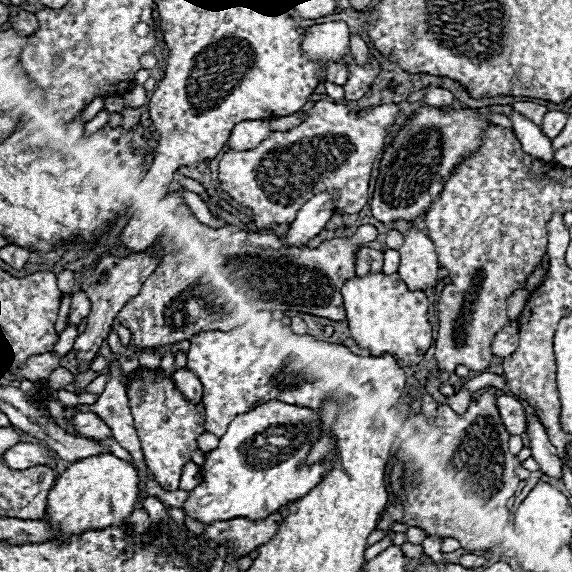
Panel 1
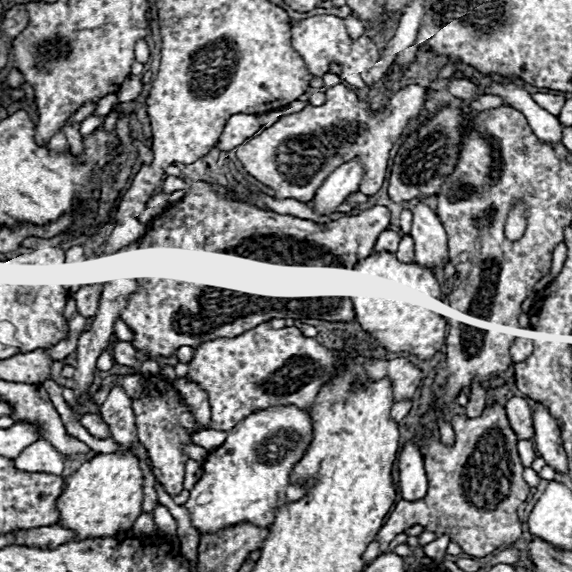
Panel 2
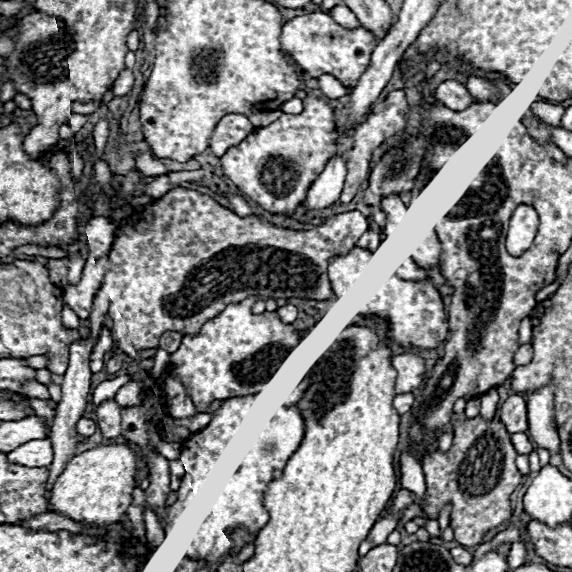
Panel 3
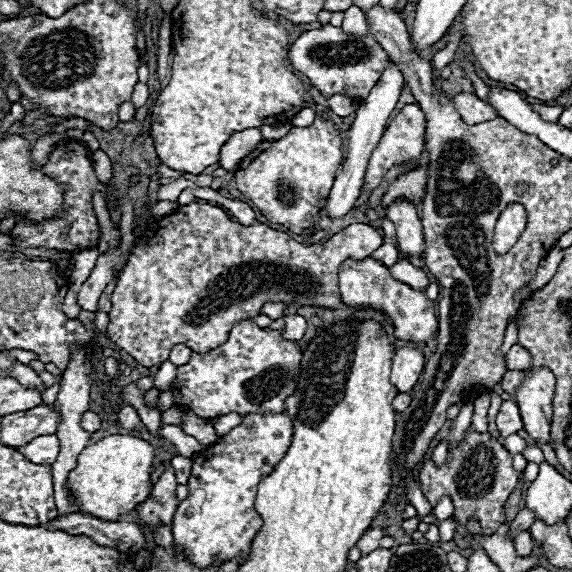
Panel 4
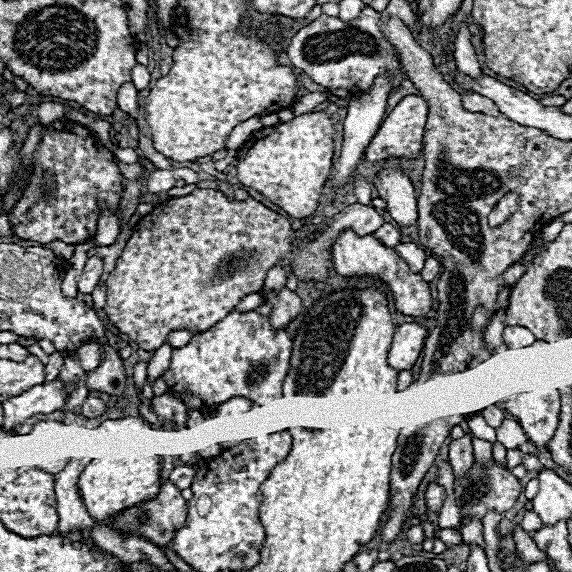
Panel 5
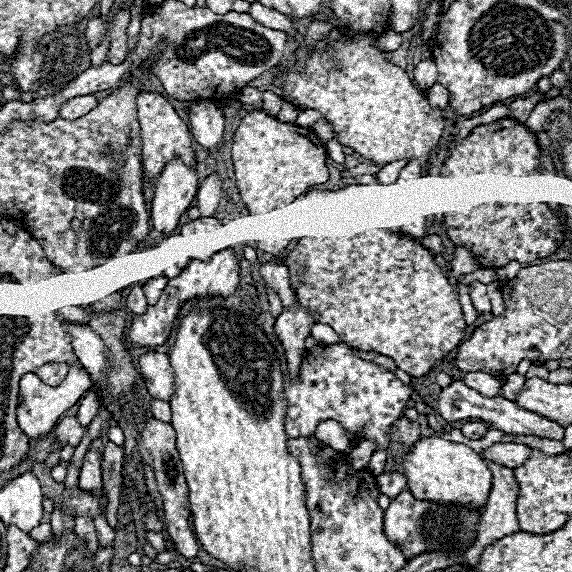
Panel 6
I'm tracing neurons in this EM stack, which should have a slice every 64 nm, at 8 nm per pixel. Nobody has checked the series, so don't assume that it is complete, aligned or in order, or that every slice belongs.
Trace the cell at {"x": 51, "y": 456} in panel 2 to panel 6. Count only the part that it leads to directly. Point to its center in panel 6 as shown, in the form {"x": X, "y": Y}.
{"x": 512, "y": 455}

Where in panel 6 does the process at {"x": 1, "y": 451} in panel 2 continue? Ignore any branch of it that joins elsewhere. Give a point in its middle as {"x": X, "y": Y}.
{"x": 456, "y": 402}

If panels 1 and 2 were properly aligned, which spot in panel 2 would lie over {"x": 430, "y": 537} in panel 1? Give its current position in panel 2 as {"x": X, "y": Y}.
{"x": 434, "y": 541}

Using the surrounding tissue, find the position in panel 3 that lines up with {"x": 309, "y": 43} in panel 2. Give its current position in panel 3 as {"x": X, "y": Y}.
{"x": 303, "y": 40}

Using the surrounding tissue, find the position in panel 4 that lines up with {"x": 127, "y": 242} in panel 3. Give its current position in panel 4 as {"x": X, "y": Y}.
{"x": 141, "y": 258}

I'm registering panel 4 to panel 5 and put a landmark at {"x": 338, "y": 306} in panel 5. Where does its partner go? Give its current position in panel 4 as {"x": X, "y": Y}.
{"x": 341, "y": 325}

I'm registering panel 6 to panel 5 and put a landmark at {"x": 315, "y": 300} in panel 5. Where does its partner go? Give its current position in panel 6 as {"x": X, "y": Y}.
{"x": 254, "y": 330}

